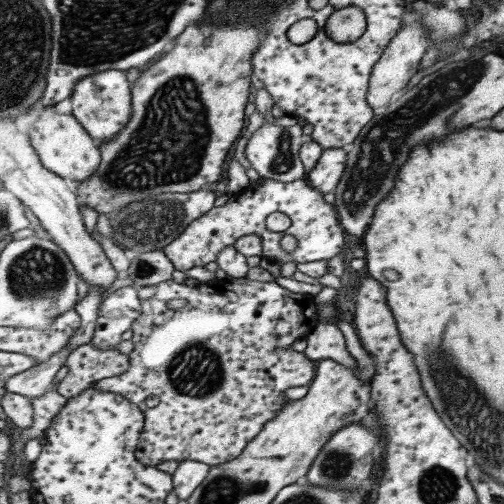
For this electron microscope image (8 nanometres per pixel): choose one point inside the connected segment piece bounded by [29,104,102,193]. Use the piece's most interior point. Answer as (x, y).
(65, 147)

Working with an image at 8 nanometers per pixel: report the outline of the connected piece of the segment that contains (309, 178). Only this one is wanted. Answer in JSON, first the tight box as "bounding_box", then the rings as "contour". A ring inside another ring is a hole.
{"bounding_box":[305,148,346,194],"contour":[[[327,148],[321,152],[317,163],[311,170],[307,170],[305,180],[313,190],[319,194],[327,194],[335,190],[344,174],[346,148]]]}

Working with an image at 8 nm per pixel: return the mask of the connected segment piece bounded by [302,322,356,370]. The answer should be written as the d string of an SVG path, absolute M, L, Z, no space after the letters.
M317 323L305 337L306 347L302 352L310 361L333 360L345 368L355 368L356 362L345 349L343 336L331 323Z

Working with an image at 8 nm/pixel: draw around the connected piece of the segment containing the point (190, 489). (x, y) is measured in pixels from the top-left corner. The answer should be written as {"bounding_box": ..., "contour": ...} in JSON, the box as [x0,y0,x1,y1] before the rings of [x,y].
{"bounding_box":[173,459,211,500],"contour":[[[187,459],[180,461],[173,475],[174,492],[177,498],[189,500],[193,493],[208,478],[211,465],[205,465],[201,461]]]}

